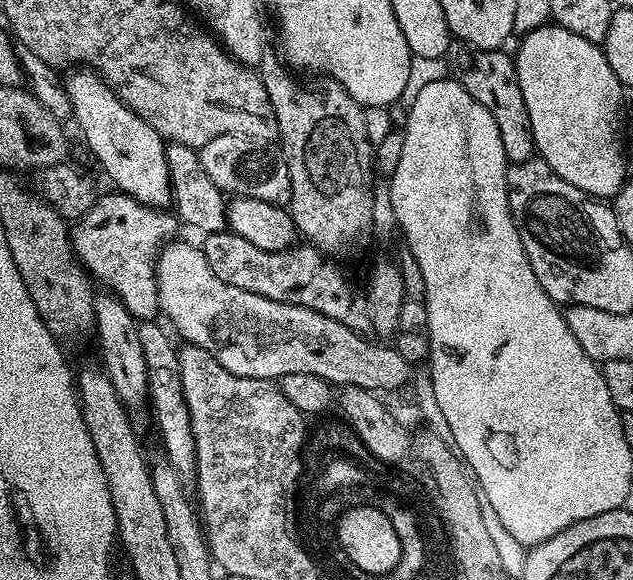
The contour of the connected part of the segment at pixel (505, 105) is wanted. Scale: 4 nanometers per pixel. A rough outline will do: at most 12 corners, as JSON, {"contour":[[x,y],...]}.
{"contour":[[451,41],[453,77],[496,120],[507,163],[535,157],[505,49]]}

